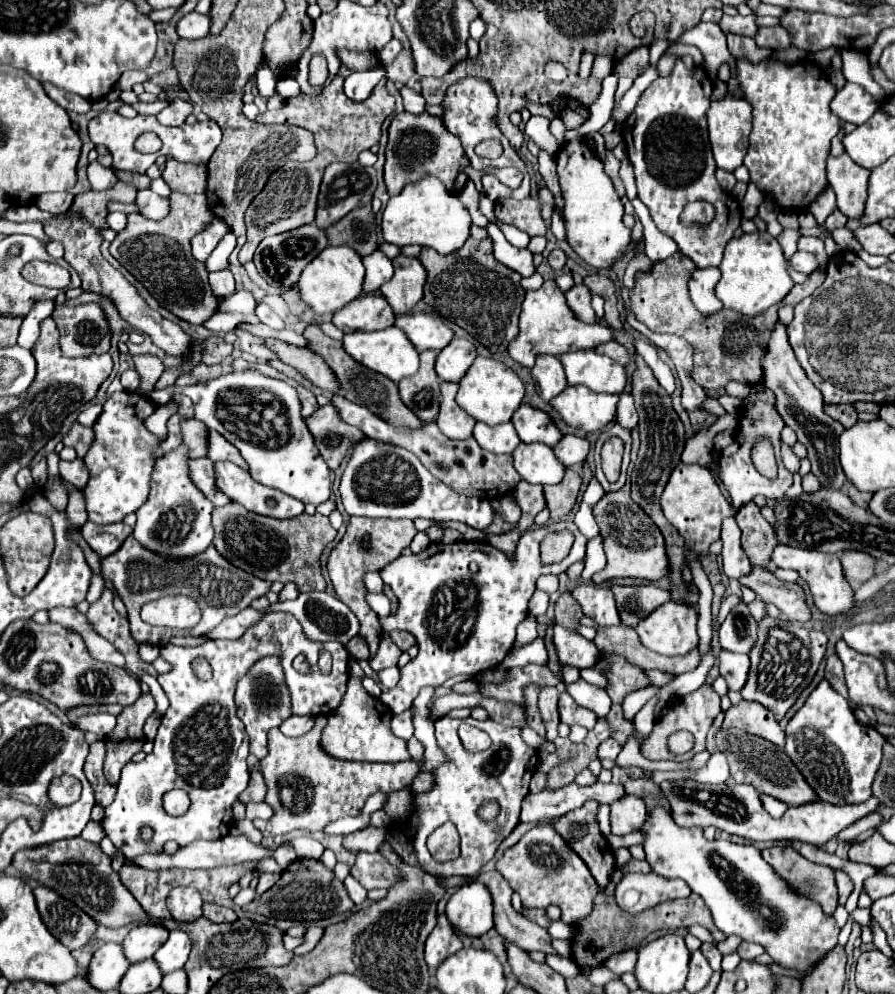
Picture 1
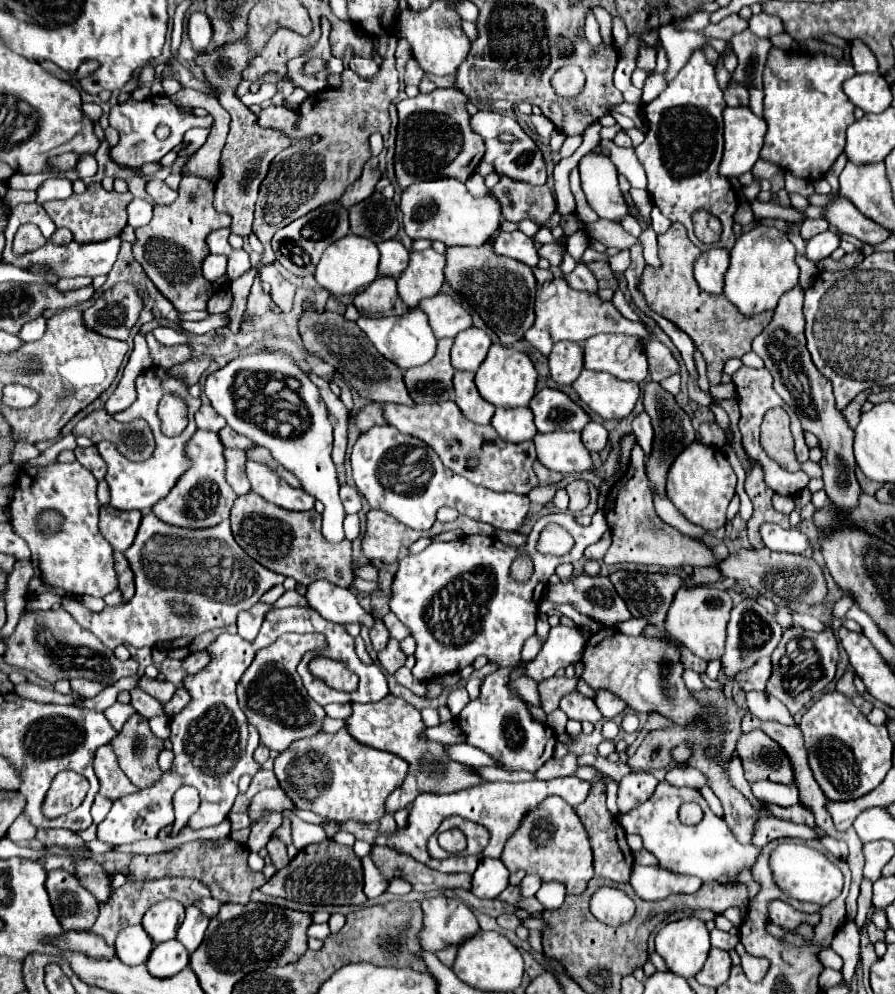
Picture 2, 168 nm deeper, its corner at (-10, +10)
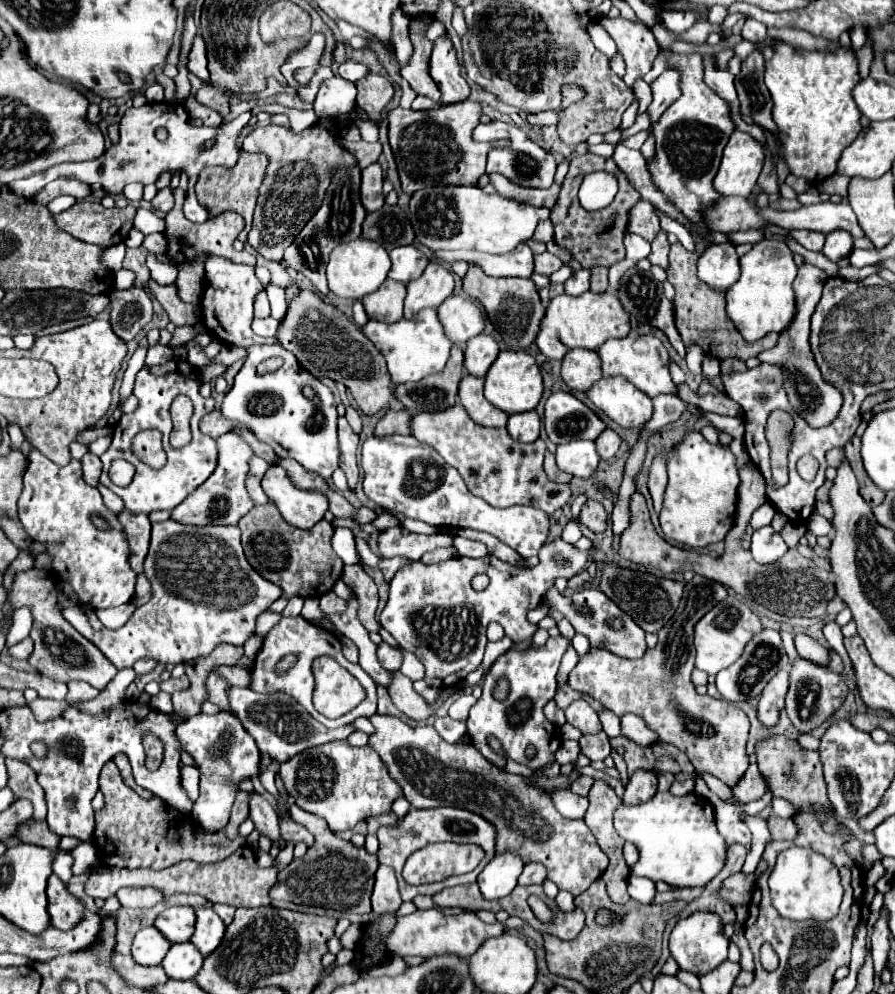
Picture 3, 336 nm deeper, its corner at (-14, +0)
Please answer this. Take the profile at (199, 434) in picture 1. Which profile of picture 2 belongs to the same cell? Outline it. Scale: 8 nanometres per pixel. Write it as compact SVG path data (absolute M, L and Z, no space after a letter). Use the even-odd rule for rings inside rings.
M225 426L221 432L221 442L227 446L227 448L241 448L241 450L247 450L247 448L253 448L255 444L251 444L251 440L247 440L245 436L239 436L233 428Z

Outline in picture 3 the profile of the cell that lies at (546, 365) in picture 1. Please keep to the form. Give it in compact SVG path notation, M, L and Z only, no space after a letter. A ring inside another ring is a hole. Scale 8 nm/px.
M573 348L563 358L563 370L561 370L563 382L579 392L585 392L601 378L599 368L599 356L593 350Z

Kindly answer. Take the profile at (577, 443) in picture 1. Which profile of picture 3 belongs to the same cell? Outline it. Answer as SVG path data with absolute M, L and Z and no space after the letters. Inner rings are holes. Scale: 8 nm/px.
M605 428L599 438L595 440L595 446L597 446L597 454L601 460L611 460L615 456L615 452L619 450L619 444L621 444L621 438L615 430L611 428Z

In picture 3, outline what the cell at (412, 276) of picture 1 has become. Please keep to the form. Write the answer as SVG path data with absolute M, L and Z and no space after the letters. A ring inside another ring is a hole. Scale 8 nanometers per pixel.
M429 262L425 272L407 284L405 318L413 318L421 308L437 308L453 292L453 274L439 262Z

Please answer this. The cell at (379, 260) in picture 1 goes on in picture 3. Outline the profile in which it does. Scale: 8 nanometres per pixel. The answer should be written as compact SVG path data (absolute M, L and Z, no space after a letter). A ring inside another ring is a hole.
M399 246L399 248L391 250L389 256L393 262L393 266L389 270L389 278L403 282L403 284L419 278L429 262L427 256L421 250L417 250L415 246Z

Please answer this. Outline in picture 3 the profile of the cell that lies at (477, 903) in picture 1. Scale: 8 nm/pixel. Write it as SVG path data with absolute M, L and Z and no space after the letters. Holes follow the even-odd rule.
M497 854L477 876L479 890L485 900L499 900L511 894L517 886L517 876L523 870L523 862L517 854Z

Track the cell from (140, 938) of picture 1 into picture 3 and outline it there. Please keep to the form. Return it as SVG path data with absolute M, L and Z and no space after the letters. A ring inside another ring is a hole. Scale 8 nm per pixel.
M187 906L167 908L155 920L155 928L171 944L187 942L189 936L193 934L193 926L195 926L195 910L193 908L187 908Z

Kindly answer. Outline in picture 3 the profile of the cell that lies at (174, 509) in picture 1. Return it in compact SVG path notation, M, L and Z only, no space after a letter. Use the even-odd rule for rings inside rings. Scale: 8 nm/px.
M227 432L217 438L217 454L217 468L207 482L203 482L199 490L193 490L179 506L175 506L175 510L171 510L171 518L175 522L189 526L231 526L253 508L253 502L245 490L247 460L253 456L251 448L239 436Z

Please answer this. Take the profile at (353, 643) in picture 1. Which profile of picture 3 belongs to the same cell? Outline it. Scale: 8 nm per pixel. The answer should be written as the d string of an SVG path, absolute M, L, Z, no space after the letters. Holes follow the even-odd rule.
M387 642L379 644L377 658L385 670L399 670L399 666L401 666L401 654L395 648L391 648Z

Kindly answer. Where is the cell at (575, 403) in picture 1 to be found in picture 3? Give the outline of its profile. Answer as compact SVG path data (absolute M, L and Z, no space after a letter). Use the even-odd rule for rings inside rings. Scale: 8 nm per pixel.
M601 378L587 390L587 396L621 428L641 428L653 414L651 398L625 378Z

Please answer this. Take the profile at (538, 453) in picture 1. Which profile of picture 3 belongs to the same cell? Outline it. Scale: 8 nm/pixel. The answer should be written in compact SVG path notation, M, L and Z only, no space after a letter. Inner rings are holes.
M567 442L557 446L555 450L555 460L557 468L581 478L581 480L591 480L597 472L599 456L595 452L595 442Z

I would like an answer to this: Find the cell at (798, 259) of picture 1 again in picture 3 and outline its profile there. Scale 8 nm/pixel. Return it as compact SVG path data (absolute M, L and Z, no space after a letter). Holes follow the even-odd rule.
M835 230L831 234L827 234L827 242L823 246L823 254L831 260L831 262L839 262L841 258L849 256L853 250L853 238L851 234L847 234L845 230Z

